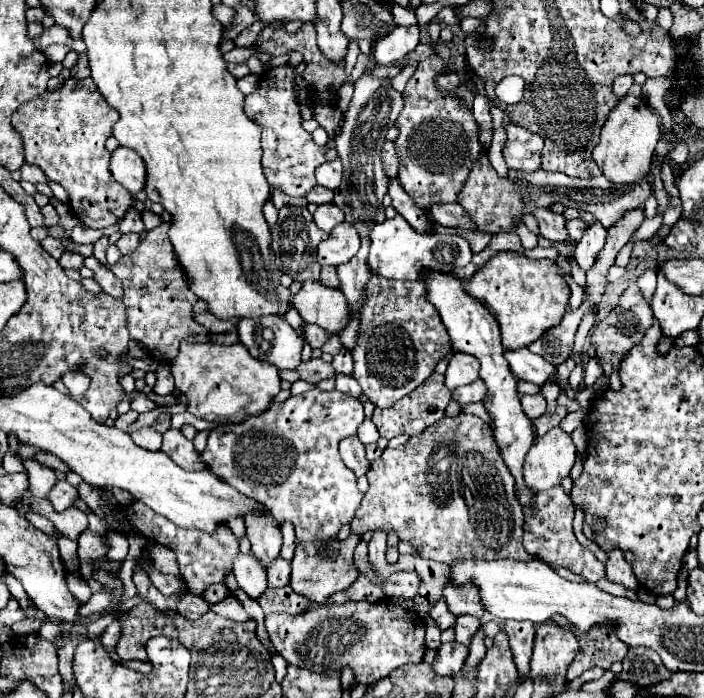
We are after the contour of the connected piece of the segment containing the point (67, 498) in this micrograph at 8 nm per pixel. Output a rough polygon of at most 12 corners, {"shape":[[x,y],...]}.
{"shape":[[66,480],[56,482],[50,500],[56,512],[74,506],[78,490]]}

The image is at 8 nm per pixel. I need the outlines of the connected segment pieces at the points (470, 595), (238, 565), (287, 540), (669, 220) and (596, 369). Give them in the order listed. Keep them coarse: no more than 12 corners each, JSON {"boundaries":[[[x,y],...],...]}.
{"boundaries":[[[446,586],[454,616],[484,616],[476,586]],[[238,554],[234,578],[252,600],[266,592],[266,570],[252,554]],[[290,522],[284,524],[282,556],[290,562],[296,548],[296,534]],[[678,196],[671,197],[671,206],[663,214],[663,223],[674,225],[682,206]],[[590,358],[584,368],[584,386],[592,386],[602,376],[602,366]]]}

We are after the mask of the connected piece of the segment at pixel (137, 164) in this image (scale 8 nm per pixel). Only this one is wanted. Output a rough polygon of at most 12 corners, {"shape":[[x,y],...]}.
{"shape":[[124,146],[112,176],[132,194],[144,188],[144,160]]}

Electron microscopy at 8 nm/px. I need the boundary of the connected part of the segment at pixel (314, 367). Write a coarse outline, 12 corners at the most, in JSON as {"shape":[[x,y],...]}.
{"shape":[[324,360],[302,362],[300,374],[308,384],[334,378],[332,364]]}

